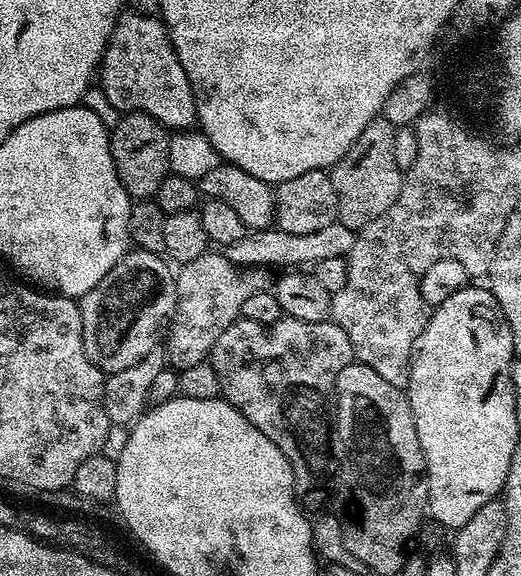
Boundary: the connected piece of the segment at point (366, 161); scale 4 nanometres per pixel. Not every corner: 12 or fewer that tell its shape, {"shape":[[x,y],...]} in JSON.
{"shape":[[371,120],[330,170],[354,231],[401,195],[397,126]]}

